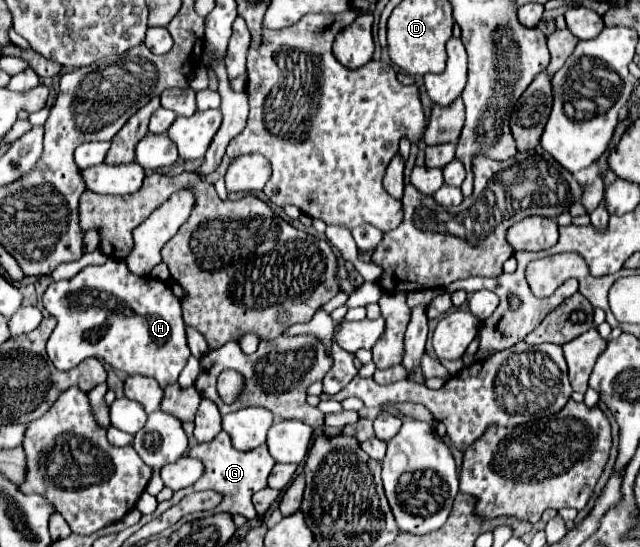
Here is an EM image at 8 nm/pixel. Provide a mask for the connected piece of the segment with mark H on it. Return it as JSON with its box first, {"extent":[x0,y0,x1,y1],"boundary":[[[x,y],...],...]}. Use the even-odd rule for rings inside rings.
{"extent":[43,259,191,389],"boundary":[[[109,259],[99,267],[89,265],[67,281],[53,281],[43,295],[43,305],[57,319],[57,327],[47,341],[47,355],[59,371],[69,371],[83,359],[95,357],[127,375],[141,373],[155,377],[160,387],[165,389],[177,382],[191,355],[181,317],[181,305],[169,285],[153,277],[139,277],[129,273],[125,261],[121,259]],[[125,309],[131,309],[131,315],[125,315]]]}

